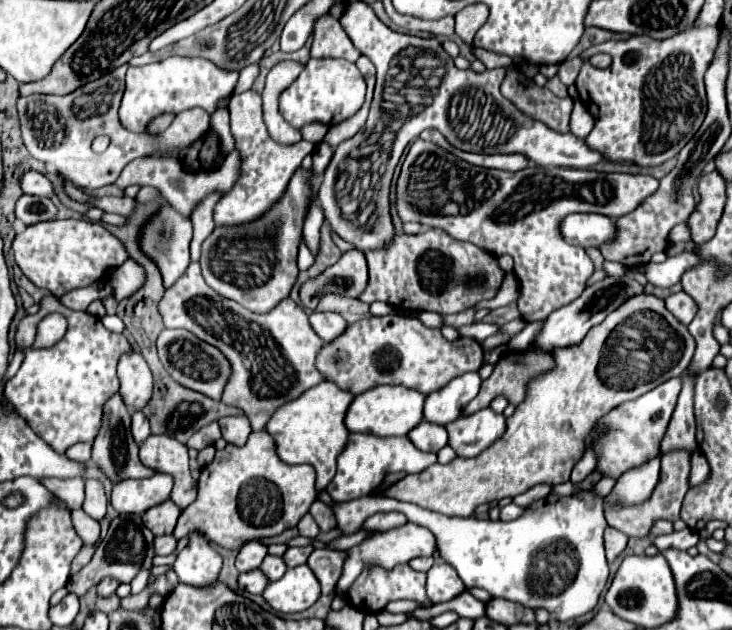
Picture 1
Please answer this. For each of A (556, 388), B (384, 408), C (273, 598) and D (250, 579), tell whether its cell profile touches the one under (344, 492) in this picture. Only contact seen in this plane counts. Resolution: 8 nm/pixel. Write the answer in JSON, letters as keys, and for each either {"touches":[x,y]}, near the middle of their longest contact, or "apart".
{"A":{"touches":[423,470]},"B":{"touches":[378,435]},"C":"apart","D":"apart"}

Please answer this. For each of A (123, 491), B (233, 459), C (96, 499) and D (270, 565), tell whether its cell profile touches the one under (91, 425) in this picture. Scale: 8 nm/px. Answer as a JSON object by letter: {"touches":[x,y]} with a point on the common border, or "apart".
{"A":"apart","B":"apart","C":"apart","D":"apart"}

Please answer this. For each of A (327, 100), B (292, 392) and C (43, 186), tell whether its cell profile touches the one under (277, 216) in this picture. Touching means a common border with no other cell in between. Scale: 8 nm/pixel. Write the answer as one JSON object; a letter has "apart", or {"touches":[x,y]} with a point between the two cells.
{"A":"apart","B":{"touches":[234,299]},"C":"apart"}

